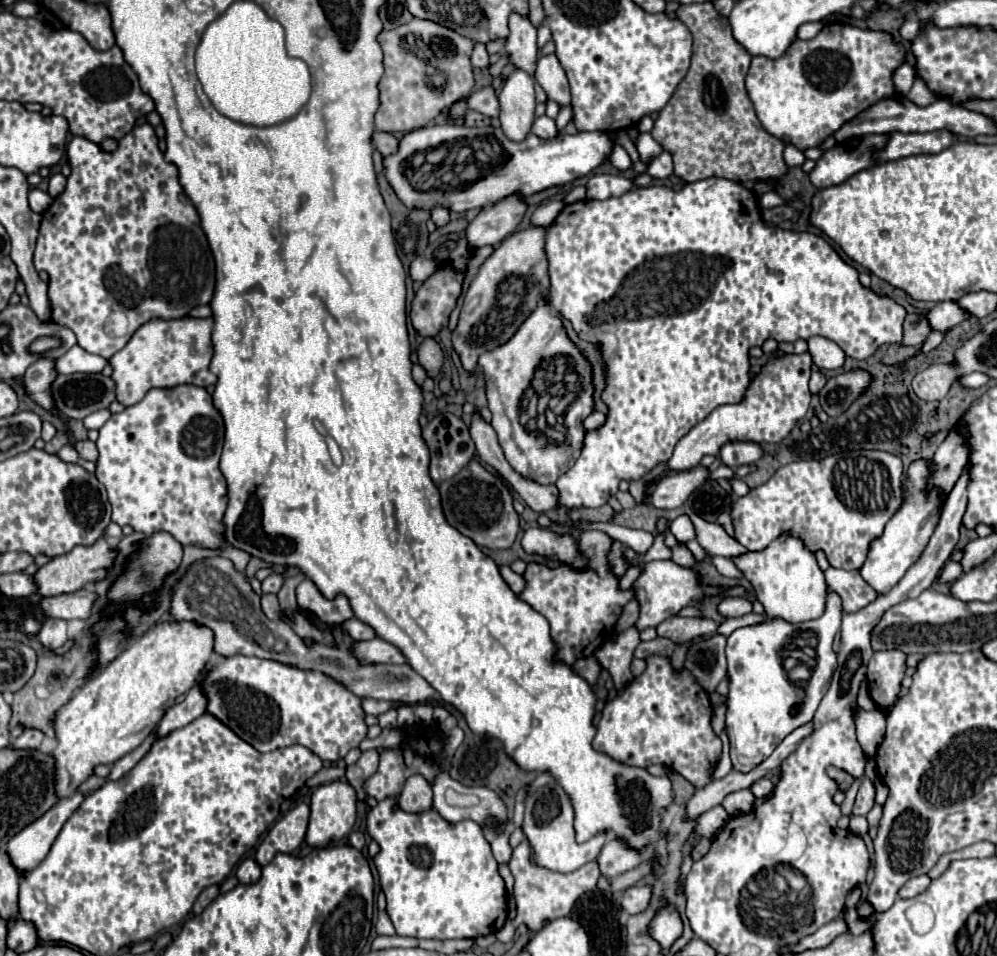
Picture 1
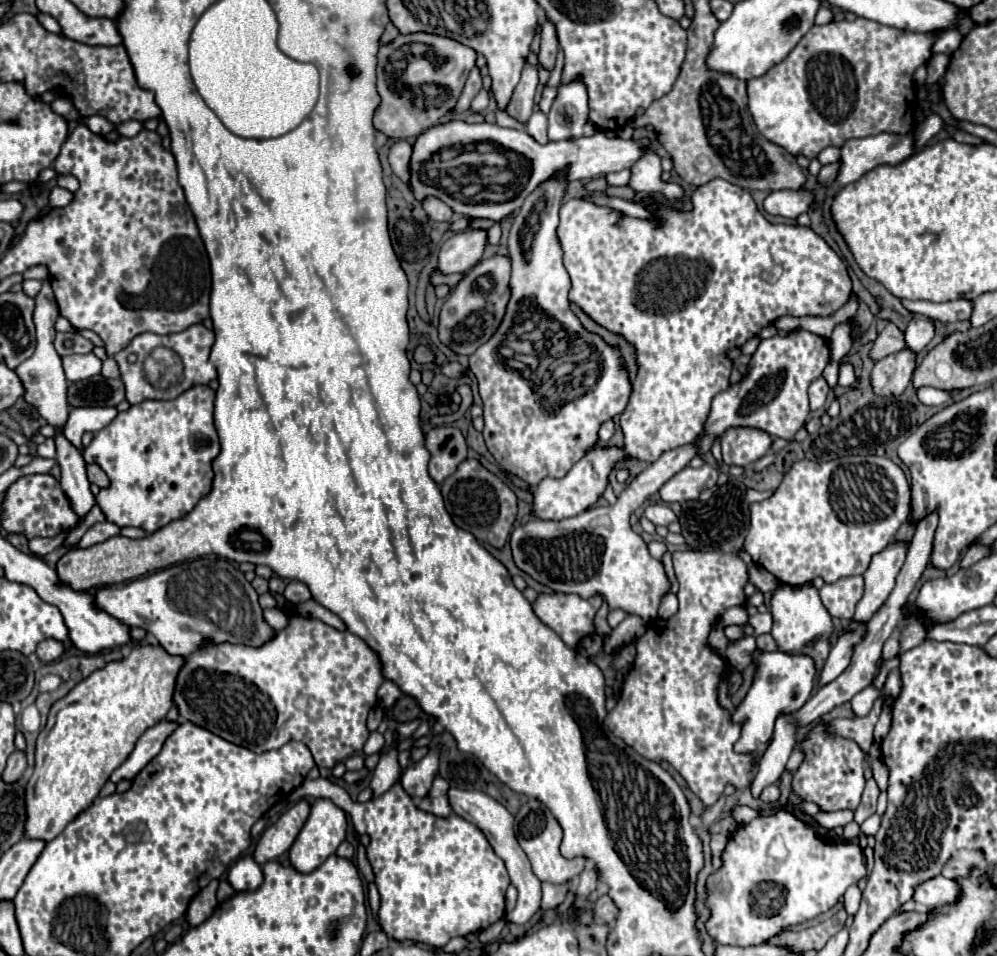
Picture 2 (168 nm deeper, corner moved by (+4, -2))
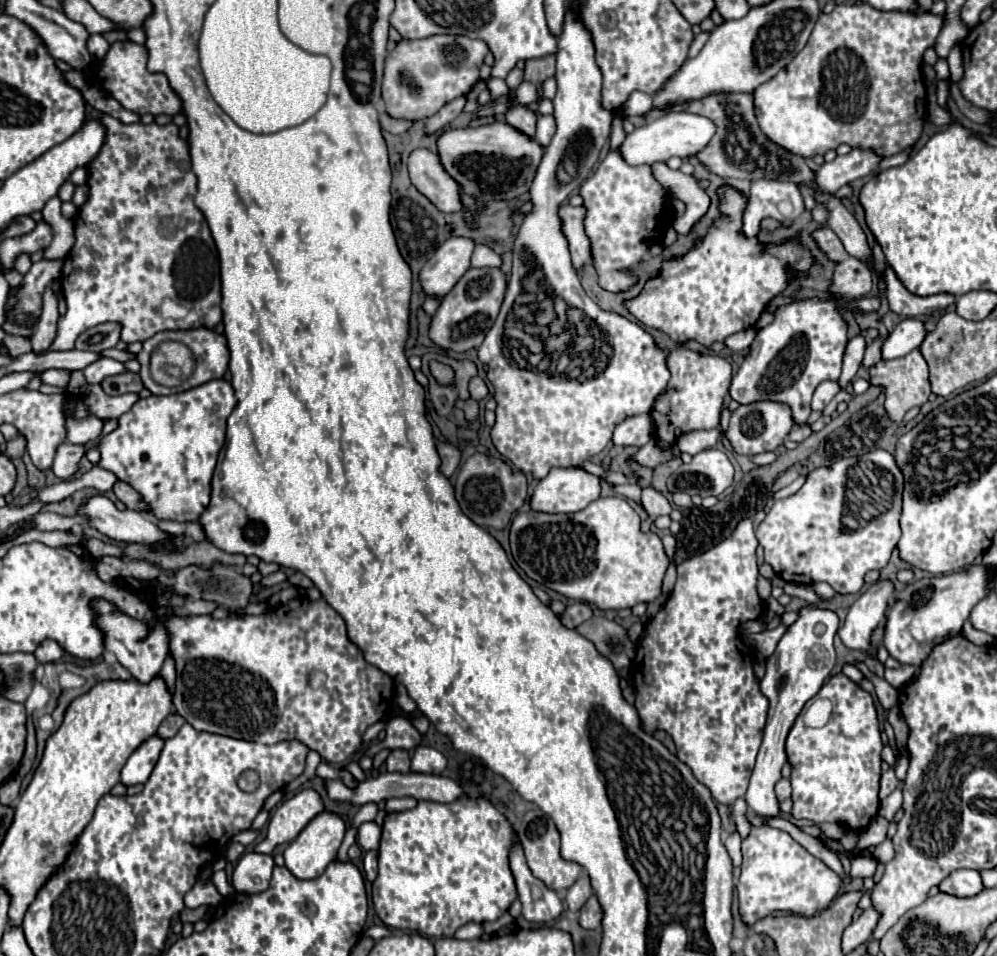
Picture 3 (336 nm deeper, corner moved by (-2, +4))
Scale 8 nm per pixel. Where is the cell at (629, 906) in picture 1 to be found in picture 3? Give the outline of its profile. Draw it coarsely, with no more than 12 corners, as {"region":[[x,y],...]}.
{"region":[[594,895],[580,909],[584,929],[600,929],[602,909]]}

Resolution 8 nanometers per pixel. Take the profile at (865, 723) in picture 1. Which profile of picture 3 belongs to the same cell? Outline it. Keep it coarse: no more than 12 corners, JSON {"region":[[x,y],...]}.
{"region":[[900,665],[886,669],[884,679],[890,685],[908,685],[920,667]]}

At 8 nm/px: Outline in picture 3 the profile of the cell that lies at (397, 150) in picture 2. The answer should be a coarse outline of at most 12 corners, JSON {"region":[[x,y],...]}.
{"region":[[412,151],[414,187],[440,211],[462,209],[458,183],[436,153]]}

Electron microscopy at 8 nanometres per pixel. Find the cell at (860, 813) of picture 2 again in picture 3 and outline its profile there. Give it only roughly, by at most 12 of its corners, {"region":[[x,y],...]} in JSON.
{"region":[[894,769],[882,773],[880,799],[886,799],[896,787]]}

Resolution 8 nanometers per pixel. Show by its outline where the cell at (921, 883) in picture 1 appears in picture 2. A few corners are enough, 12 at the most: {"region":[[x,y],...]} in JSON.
{"region":[[932,877],[914,891],[926,909],[956,901],[958,885]]}

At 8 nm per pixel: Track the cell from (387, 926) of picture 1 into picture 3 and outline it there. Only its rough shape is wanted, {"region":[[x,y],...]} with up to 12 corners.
{"region":[[366,851],[364,873],[368,881],[376,879],[376,851]]}

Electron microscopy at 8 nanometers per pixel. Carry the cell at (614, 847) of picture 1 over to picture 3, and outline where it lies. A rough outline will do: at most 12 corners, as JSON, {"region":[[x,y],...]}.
{"region":[[586,873],[566,891],[568,909],[576,911],[592,895]]}

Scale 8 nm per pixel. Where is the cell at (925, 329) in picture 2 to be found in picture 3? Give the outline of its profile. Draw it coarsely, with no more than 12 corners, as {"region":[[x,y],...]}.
{"region":[[902,319],[882,343],[882,359],[898,359],[922,345],[924,325]]}

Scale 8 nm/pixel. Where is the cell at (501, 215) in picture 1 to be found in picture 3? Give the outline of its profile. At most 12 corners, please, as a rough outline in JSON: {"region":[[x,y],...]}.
{"region":[[446,239],[420,271],[426,297],[444,297],[470,269],[474,243]]}

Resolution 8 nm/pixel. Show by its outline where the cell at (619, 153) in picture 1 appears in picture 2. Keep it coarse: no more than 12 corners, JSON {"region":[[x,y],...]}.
{"region":[[630,169],[606,175],[610,185],[628,185]]}

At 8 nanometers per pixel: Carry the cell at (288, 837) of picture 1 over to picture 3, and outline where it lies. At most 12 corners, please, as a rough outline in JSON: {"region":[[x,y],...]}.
{"region":[[314,789],[284,801],[254,853],[290,843],[324,811]]}

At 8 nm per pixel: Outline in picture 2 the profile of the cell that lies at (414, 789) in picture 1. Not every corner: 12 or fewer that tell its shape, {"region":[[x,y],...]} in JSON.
{"region":[[440,747],[412,763],[402,787],[412,799],[428,793],[438,771]]}

